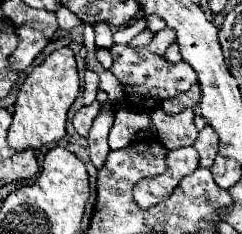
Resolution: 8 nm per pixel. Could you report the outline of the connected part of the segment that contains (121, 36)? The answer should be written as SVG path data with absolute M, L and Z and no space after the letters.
M141 18L141 28L139 28L139 24L129 24L129 26L123 26L123 28L119 28L115 34L113 34L113 40L115 40L115 44L127 44L135 34L139 34L139 30L143 30L145 28L145 18Z

